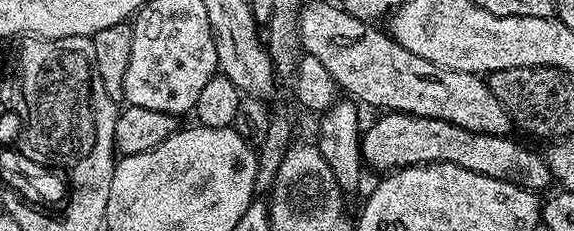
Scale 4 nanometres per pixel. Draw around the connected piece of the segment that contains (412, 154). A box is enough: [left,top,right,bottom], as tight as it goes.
[360,112,552,192]

